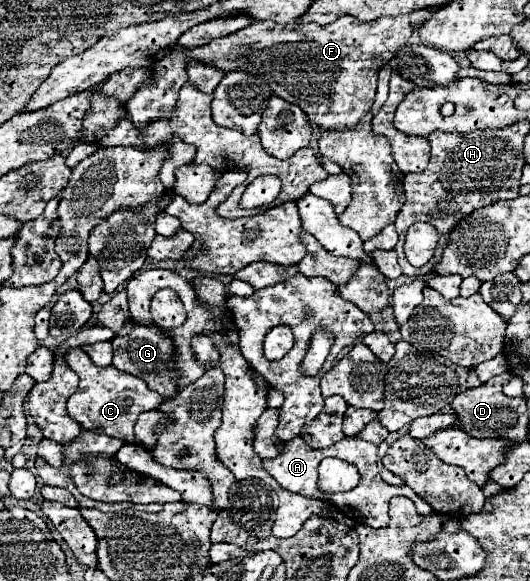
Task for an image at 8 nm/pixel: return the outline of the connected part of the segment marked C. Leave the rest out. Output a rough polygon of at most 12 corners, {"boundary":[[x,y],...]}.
{"boundary":[[80,347],[64,361],[80,377],[66,411],[82,429],[134,443],[142,411],[162,395],[142,379],[94,367]]}

